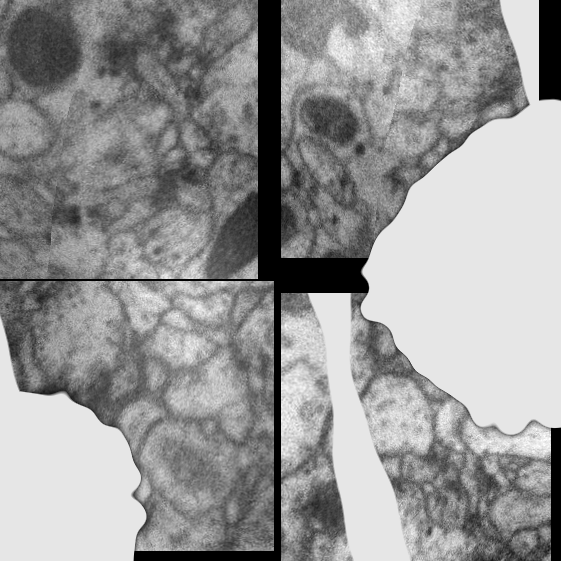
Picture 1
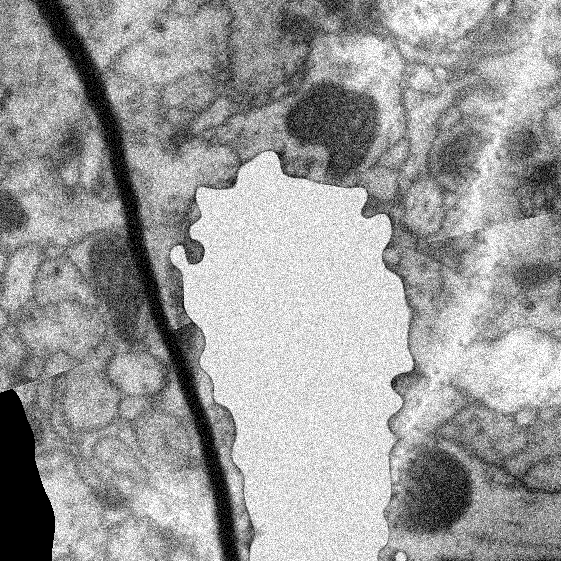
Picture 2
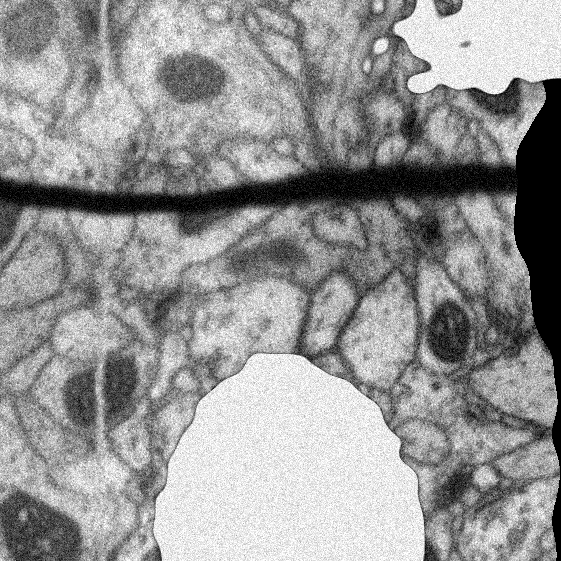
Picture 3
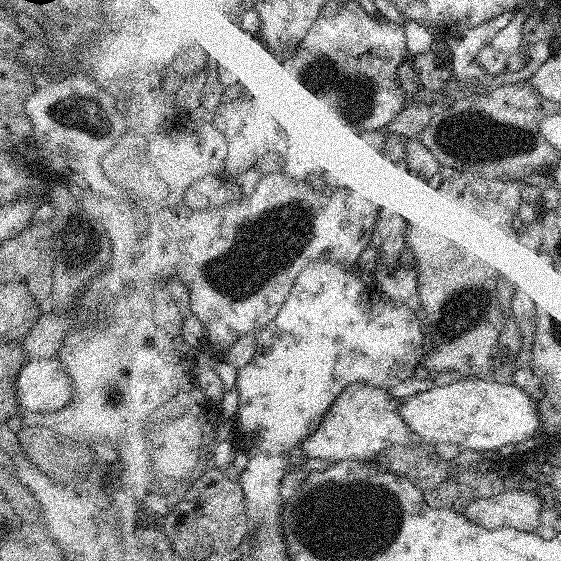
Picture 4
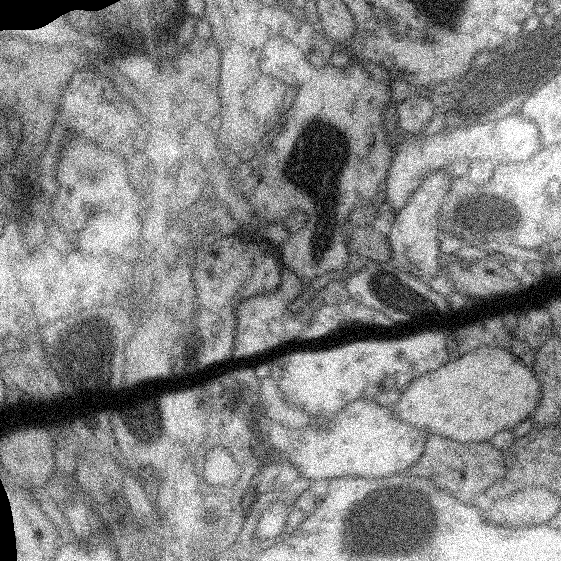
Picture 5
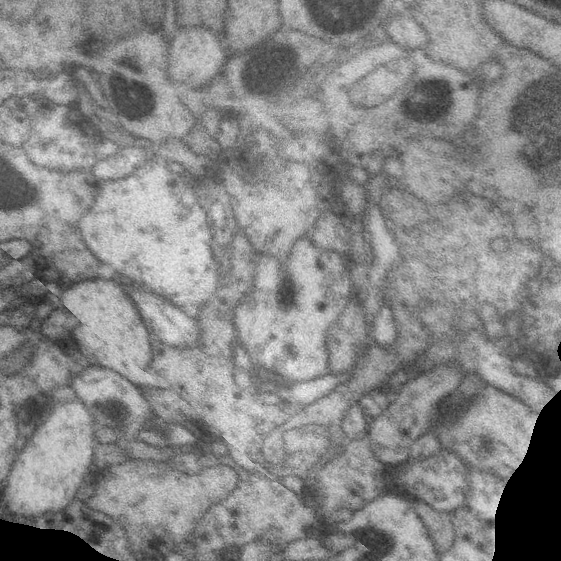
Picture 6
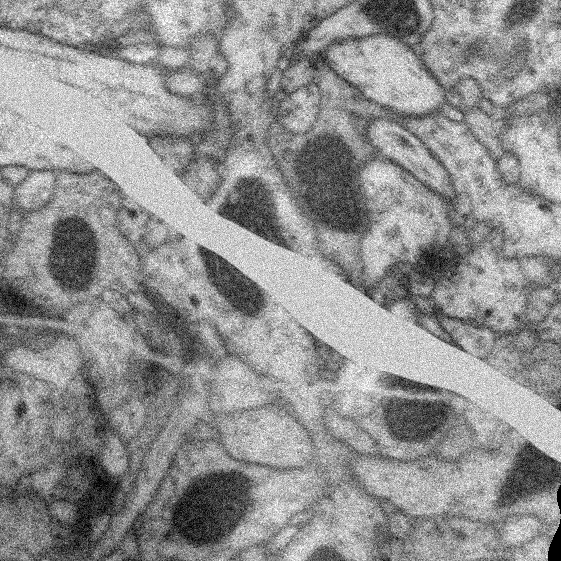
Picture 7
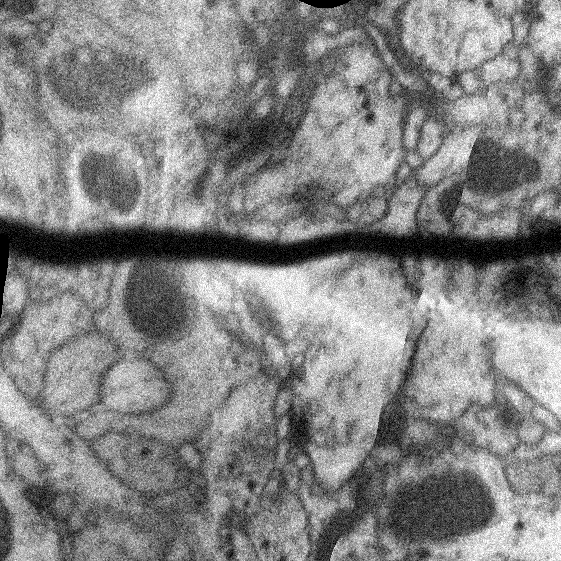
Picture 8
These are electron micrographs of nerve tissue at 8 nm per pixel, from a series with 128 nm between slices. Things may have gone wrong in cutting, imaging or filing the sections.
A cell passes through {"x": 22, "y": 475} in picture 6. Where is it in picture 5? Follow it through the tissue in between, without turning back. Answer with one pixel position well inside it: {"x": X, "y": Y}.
{"x": 492, "y": 390}

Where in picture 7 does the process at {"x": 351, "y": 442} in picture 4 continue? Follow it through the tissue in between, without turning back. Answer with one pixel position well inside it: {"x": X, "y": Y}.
{"x": 385, "y": 68}

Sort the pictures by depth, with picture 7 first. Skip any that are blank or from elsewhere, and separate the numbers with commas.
7, 3, 6, 1, 8, 4, 2, 5

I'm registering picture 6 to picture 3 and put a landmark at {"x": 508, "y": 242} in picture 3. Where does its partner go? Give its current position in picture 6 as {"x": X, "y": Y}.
{"x": 165, "y": 509}

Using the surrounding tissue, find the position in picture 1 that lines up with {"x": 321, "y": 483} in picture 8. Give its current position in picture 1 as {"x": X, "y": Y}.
{"x": 235, "y": 180}

